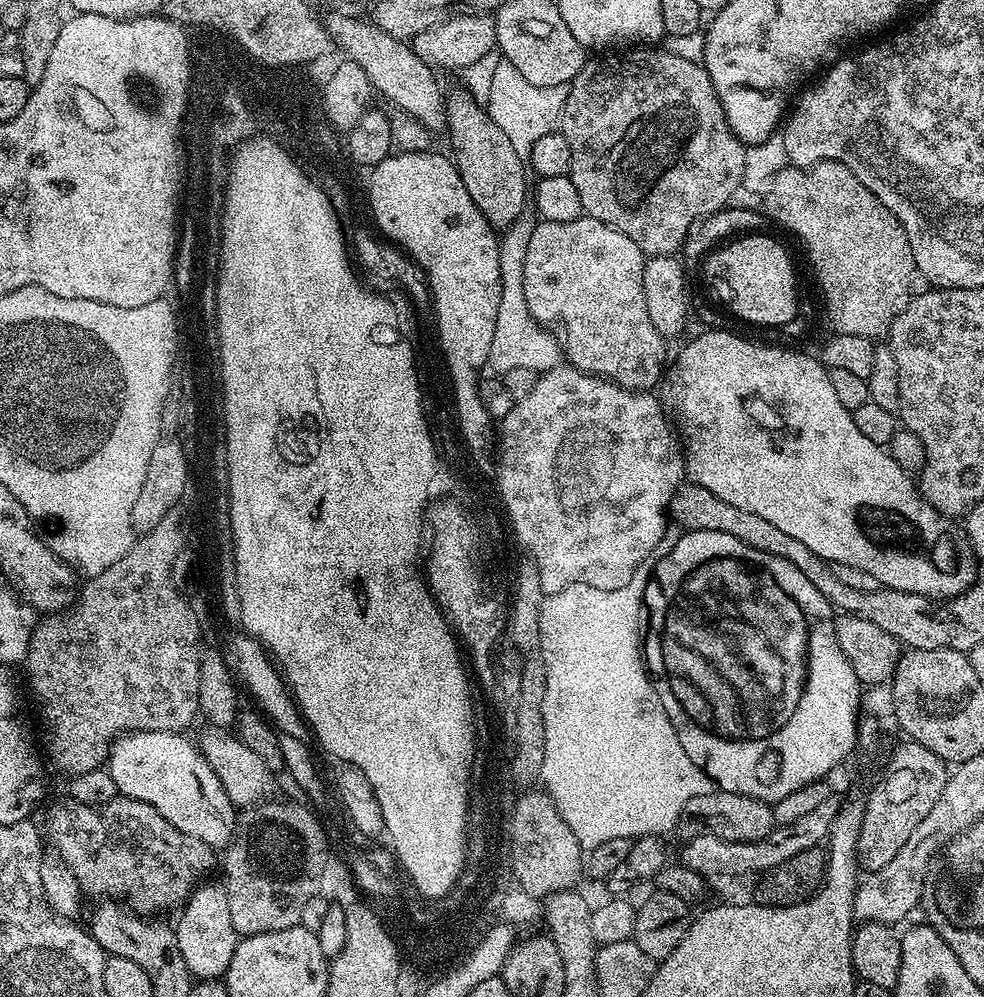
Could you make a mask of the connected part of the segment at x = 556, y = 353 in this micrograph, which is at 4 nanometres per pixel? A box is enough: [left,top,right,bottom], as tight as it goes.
[487,218,562,374]

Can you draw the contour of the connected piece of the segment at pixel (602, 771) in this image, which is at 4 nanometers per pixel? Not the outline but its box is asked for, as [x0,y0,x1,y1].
[539,562,714,850]

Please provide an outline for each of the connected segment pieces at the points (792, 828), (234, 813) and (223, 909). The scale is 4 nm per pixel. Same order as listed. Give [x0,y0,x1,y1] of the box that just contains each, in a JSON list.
[[678,798,841,878],[106,732,238,850],[174,882,238,980]]

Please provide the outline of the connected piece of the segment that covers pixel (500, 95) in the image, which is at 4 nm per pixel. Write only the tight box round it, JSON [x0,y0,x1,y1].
[486,58,569,158]

